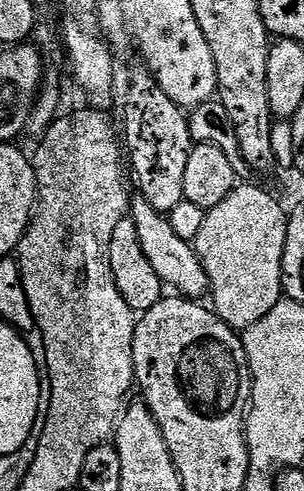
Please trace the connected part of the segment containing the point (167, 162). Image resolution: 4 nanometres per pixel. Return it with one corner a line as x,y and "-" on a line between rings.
140,71
132,75
127,102
123,105
123,125
121,121
125,157
138,196
143,197
145,203
149,203
149,207
158,213
169,214
177,203
184,201
185,167
189,163
189,151
193,144
187,118
188,114
173,103
165,91
161,91
150,73

